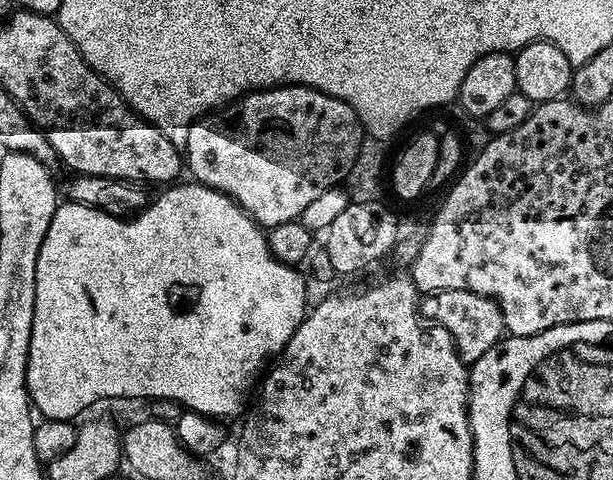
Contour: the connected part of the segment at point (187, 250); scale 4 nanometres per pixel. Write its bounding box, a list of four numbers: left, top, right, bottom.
[27,182,309,421]

